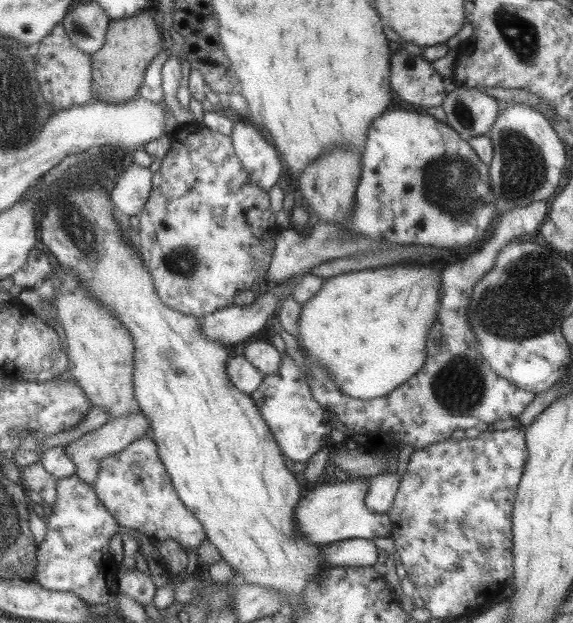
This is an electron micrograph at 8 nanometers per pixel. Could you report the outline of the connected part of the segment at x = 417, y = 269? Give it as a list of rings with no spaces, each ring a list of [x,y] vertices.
[[[433,261],[427,265],[425,262],[399,263],[341,273],[324,279],[321,290],[302,305],[299,347],[328,371],[345,395],[362,400],[383,397],[425,365],[429,330],[438,316],[442,273],[441,268],[431,267]]]

